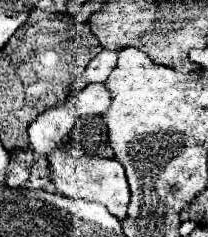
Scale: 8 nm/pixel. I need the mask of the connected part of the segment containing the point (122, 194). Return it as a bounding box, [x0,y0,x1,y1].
[46,144,130,220]

